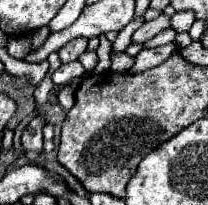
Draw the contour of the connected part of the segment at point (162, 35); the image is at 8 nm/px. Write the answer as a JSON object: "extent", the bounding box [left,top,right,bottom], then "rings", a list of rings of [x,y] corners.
{"extent":[144,28,177,48],"rings":[[[167,28],[165,32],[159,32],[157,36],[147,40],[144,47],[154,48],[157,46],[163,46],[163,44],[167,44],[167,42],[175,42],[175,36],[177,36],[177,32],[175,32],[173,28]]]}

